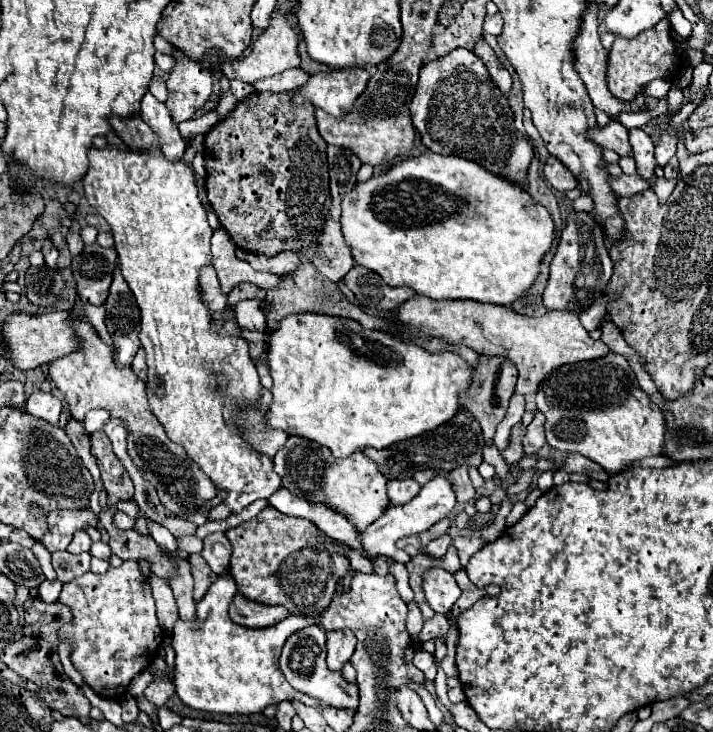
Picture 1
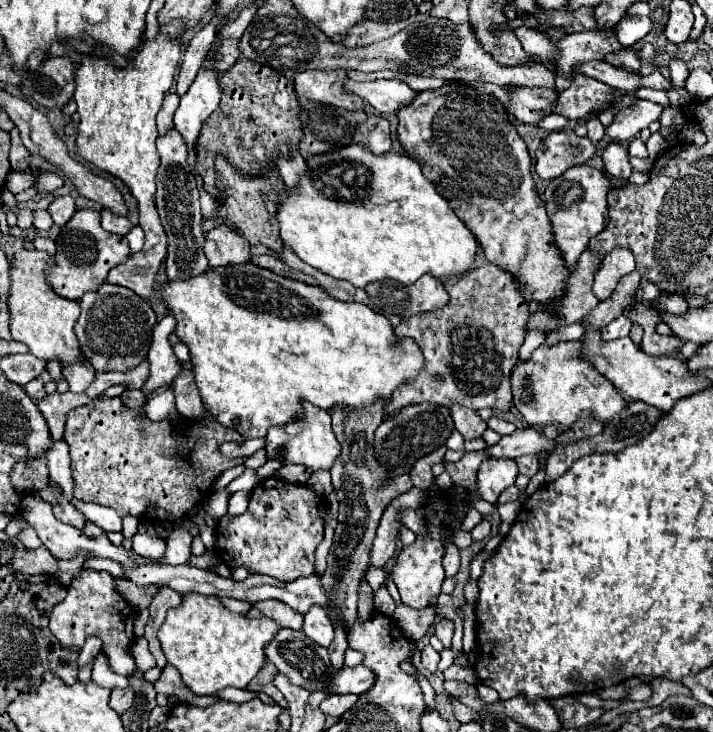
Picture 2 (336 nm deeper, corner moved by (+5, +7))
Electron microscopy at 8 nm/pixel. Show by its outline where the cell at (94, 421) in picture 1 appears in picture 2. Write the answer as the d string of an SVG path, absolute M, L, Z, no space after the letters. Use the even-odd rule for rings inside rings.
M73 363L73 365L61 365L61 373L69 383L69 389L73 393L83 393L89 383L93 383L95 371L89 369L89 365L81 365L81 363Z

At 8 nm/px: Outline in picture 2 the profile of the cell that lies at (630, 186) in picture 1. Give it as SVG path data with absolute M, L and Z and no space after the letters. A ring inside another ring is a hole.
M589 117L589 119L587 119L587 129L589 129L587 137L593 139L595 145L597 145L599 139L603 139L603 129L605 129L605 127L601 125L601 121L599 121L597 117Z

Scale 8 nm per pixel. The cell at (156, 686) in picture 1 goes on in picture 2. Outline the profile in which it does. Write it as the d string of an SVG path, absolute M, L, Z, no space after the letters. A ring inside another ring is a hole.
M125 687L125 689L113 689L111 691L111 701L109 705L113 707L113 711L117 711L119 715L123 715L133 703L133 689Z

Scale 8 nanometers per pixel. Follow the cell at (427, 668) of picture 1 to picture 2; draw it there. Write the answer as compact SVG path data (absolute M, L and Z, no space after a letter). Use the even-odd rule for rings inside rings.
M425 645L423 651L421 651L421 663L423 663L423 667L425 667L429 673L437 673L439 653L437 653L431 645Z

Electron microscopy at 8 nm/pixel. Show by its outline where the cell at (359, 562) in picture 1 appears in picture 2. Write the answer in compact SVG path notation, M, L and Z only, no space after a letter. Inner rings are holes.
M371 567L366 572L366 580L373 591L378 590L385 580L385 572L383 569Z

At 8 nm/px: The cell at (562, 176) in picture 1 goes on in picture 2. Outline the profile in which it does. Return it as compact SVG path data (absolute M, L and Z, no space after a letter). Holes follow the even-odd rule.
M573 129L549 133L535 151L535 173L541 179L555 179L565 169L583 165L595 155L595 145L587 137L577 137Z

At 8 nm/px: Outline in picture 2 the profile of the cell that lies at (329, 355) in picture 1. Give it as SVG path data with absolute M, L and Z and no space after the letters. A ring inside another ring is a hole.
M253 263L227 265L227 267L209 267L201 277L165 281L161 285L161 301L165 303L167 311L171 311L173 317L177 319L177 325L175 325L173 333L179 337L181 343L185 343L189 347L189 357L191 357L191 365L193 365L193 373L195 373L195 385L199 389L199 395L203 399L205 409L215 417L215 421L219 421L225 427L235 429L245 439L265 437L271 425L281 425L285 421L297 419L297 413L301 413L301 399L305 399L305 401L309 401L309 403L313 403L313 405L317 405L321 409L331 409L335 403L345 403L349 407L371 405L371 403L375 403L379 399L383 399L383 403L389 403L389 397L391 397L393 389L397 385L405 383L407 379L415 377L423 369L423 357L421 357L421 349L417 347L417 343L409 341L409 339L397 339L395 333L393 333L391 323L383 315L369 309L367 305L333 299L323 287L313 287L313 285L307 285L307 283L277 275L277 273L269 271L269 269L257 267Z

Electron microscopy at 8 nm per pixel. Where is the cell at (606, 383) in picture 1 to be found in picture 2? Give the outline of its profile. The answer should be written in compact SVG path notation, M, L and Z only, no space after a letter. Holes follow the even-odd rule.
M581 339L565 341L557 345L541 345L533 355L517 363L511 373L513 401L517 401L517 411L527 419L529 425L541 427L549 423L559 423L569 429L581 409L591 409L603 423L611 421L627 405L617 389L607 381L587 359L581 357Z

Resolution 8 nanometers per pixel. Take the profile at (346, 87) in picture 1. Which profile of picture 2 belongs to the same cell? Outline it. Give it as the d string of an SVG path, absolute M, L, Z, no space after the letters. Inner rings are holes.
M347 79L345 89L369 101L369 105L383 115L397 113L401 107L409 105L417 95L417 91L413 91L401 79L379 79L373 83L357 83Z

